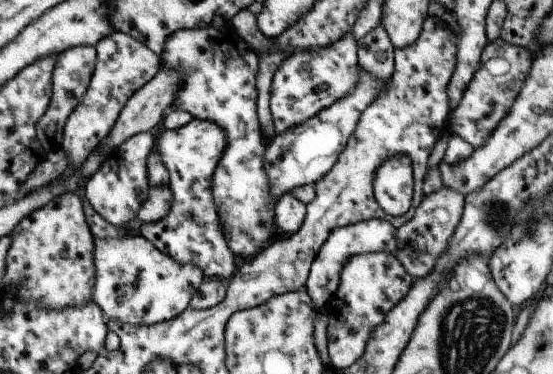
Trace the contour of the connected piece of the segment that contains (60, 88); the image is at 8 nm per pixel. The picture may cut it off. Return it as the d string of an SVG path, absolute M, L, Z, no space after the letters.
M87 45L71 47L69 50L61 52L59 58L56 58L56 63L52 70L50 101L47 105L47 110L34 126L36 139L40 142L44 152L49 154L62 148L62 130L65 119L71 114L79 99L84 95L94 69L95 59L96 50L94 46Z

